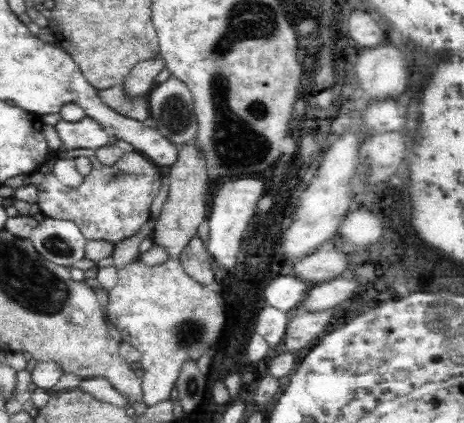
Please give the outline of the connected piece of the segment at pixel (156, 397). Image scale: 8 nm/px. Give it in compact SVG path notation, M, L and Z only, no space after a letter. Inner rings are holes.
M139 258L128 262L122 269L117 270L118 283L109 291L107 317L111 324L120 332L126 343L136 347L142 363L141 378L142 396L146 407L170 400L170 391L175 386L181 373L184 361L195 360L206 353L210 345L220 339L220 333L226 325L226 313L218 305L218 295L202 287L194 281L182 268L180 260L168 260L160 265L144 264Z

